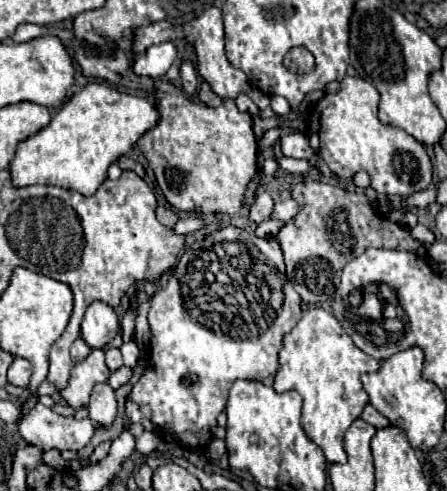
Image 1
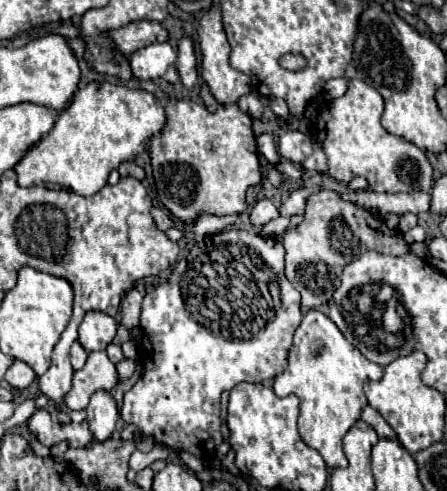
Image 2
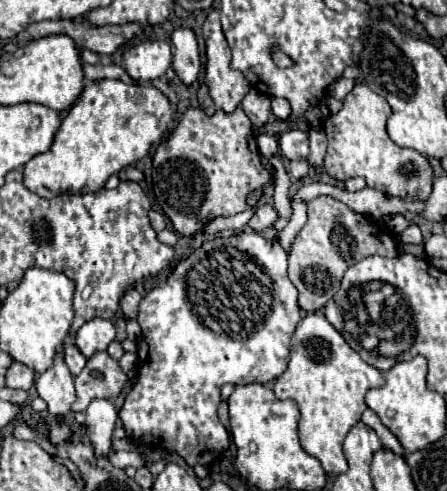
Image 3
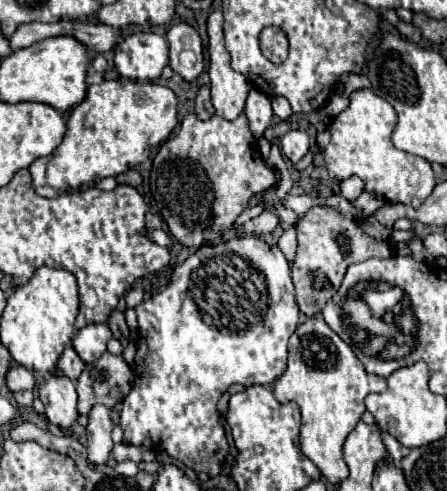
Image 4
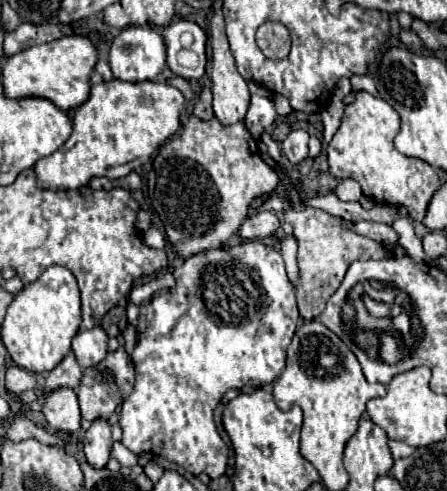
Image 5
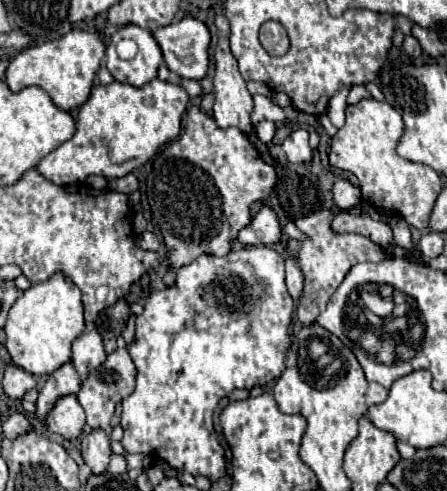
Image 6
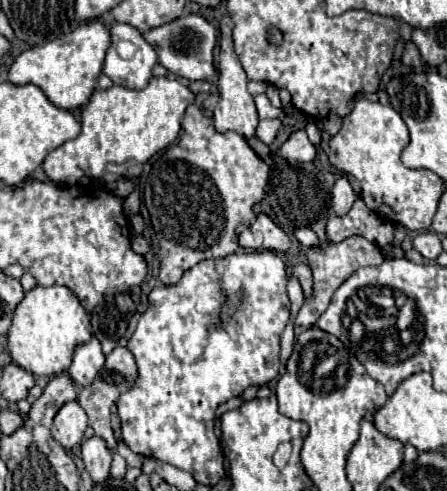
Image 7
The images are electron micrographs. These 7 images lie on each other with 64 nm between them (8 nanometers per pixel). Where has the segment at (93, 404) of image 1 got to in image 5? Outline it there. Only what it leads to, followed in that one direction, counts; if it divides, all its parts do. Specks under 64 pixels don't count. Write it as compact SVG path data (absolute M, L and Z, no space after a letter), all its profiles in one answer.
M94 420L84 436L84 454L88 464L94 468L104 468L106 462L110 460L110 452L112 452L110 424L108 420Z

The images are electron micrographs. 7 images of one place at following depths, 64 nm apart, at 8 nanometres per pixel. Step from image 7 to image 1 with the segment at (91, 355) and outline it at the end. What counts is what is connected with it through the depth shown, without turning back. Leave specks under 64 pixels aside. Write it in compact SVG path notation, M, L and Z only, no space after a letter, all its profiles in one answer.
M96 300L88 306L82 320L82 338L90 348L104 348L120 330L120 320L112 306Z

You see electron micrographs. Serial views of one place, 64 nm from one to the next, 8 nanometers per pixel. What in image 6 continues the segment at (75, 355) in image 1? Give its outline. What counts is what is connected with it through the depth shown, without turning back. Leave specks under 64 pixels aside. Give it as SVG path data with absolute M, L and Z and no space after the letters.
M72 360L68 364L64 364L64 368L58 368L56 372L52 372L44 384L44 388L40 390L40 396L38 396L38 418L44 420L46 414L50 412L50 406L54 406L54 402L60 398L60 396L66 396L66 394L76 394L80 390L80 376L72 364Z

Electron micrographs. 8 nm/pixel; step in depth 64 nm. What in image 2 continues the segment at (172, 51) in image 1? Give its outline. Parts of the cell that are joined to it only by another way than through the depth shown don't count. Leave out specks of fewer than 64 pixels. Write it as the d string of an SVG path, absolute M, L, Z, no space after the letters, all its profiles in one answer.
M164 42L164 44L150 44L130 56L132 74L140 80L156 80L162 78L176 60L176 50Z

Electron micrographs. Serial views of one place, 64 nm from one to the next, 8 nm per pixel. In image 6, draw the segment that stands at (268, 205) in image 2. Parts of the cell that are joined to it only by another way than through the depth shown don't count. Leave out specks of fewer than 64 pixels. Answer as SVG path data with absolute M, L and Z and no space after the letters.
M264 206L254 218L252 222L240 230L238 240L244 246L258 246L258 244L274 244L280 242L282 238L282 228L278 224L278 218L274 214L272 208Z

